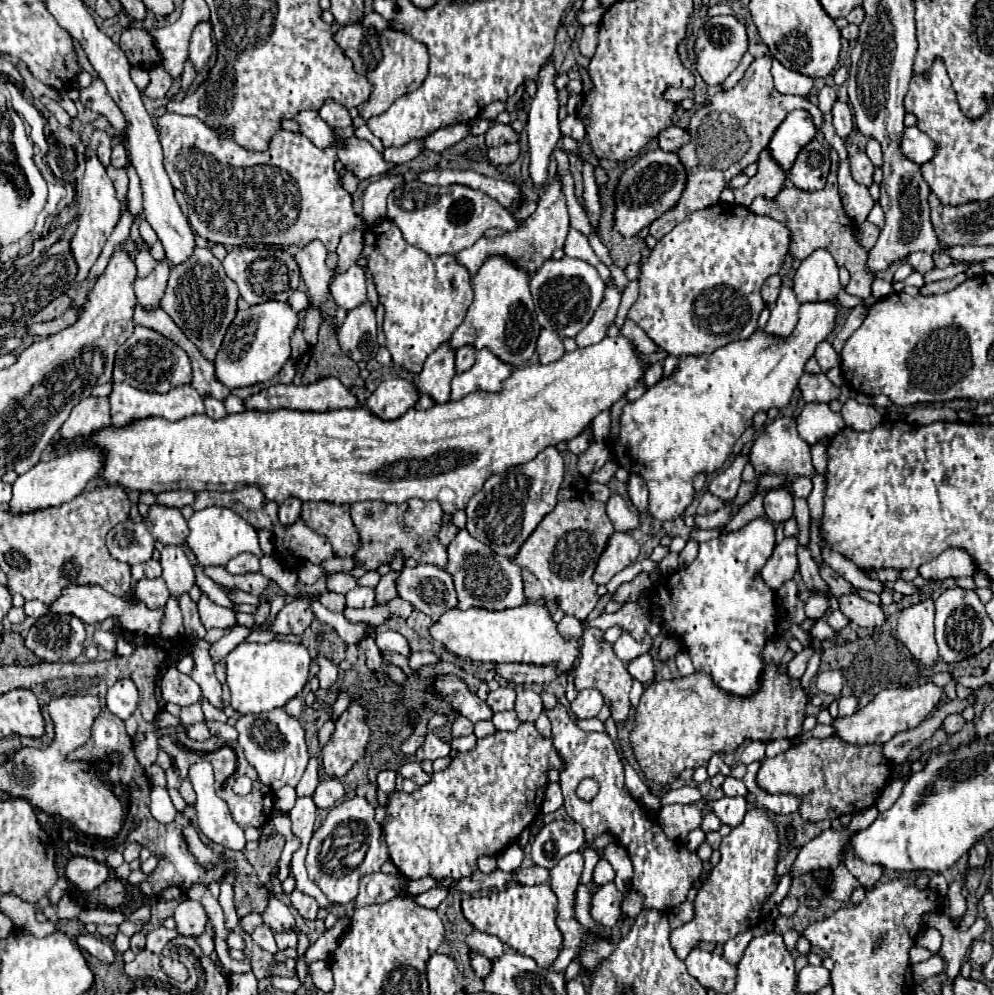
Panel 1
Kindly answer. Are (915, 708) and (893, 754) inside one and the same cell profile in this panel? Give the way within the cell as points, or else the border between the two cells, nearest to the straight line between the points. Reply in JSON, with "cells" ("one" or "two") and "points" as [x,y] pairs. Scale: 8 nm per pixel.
{"cells":"two","points":[[882,745],[891,740],[896,734],[907,732],[919,726],[944,702]]}

